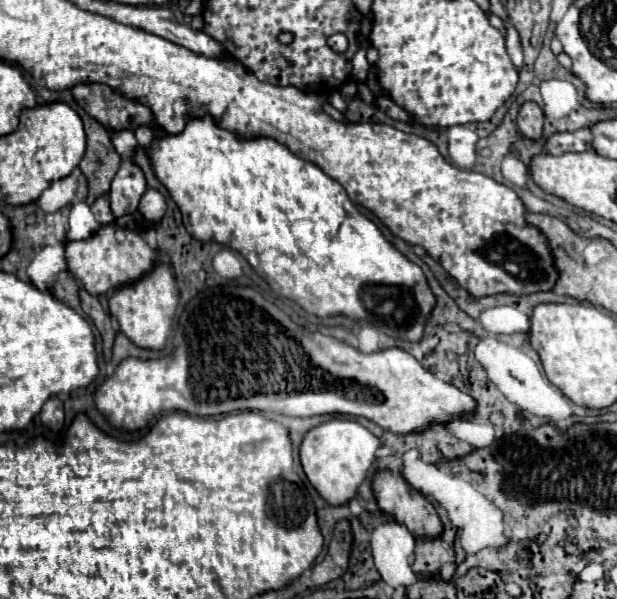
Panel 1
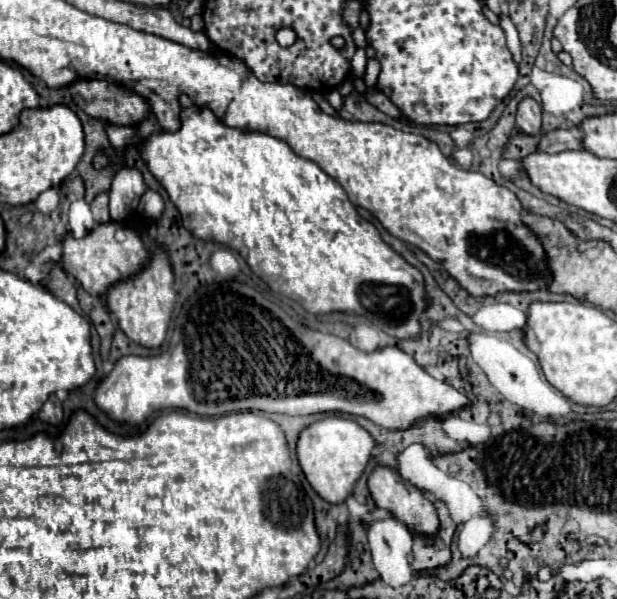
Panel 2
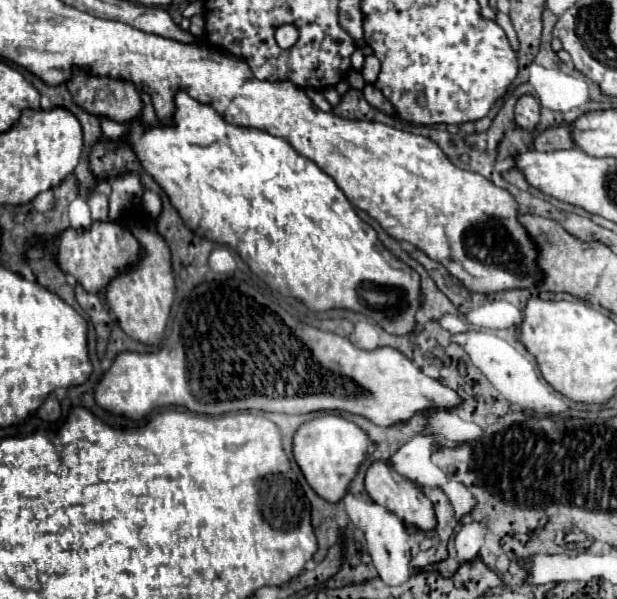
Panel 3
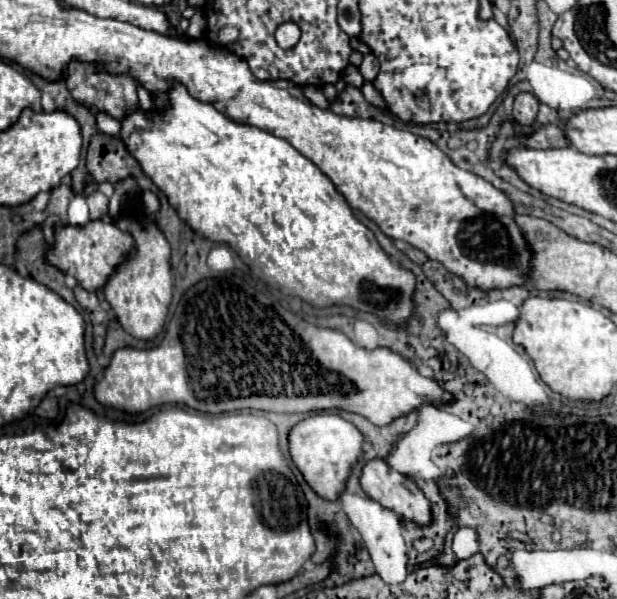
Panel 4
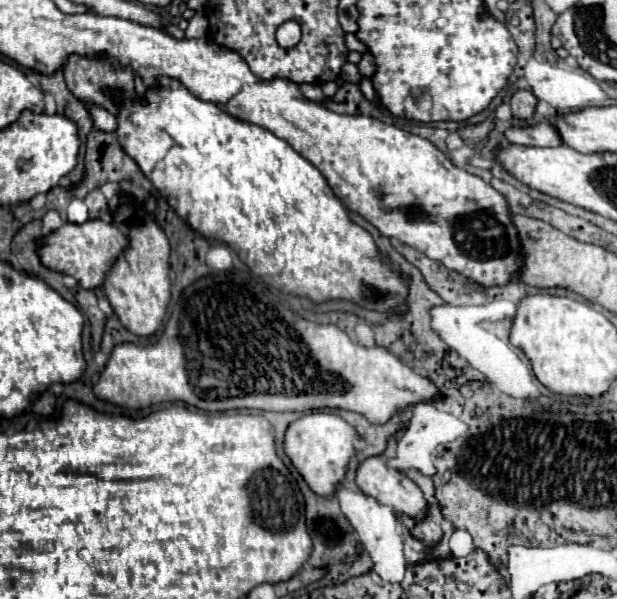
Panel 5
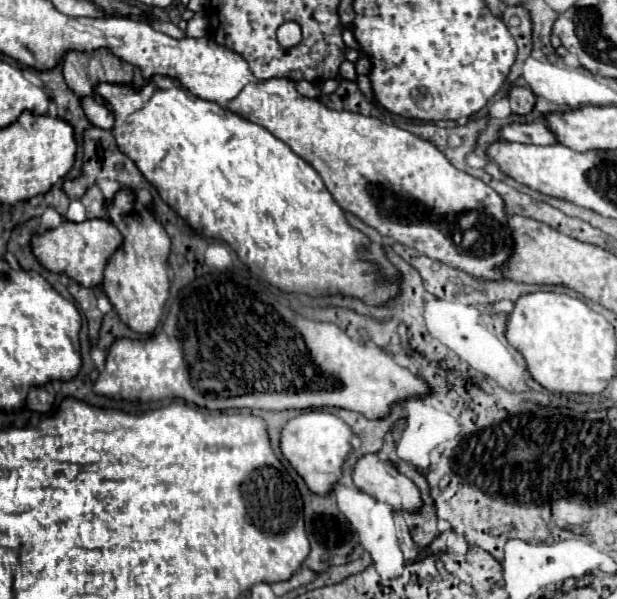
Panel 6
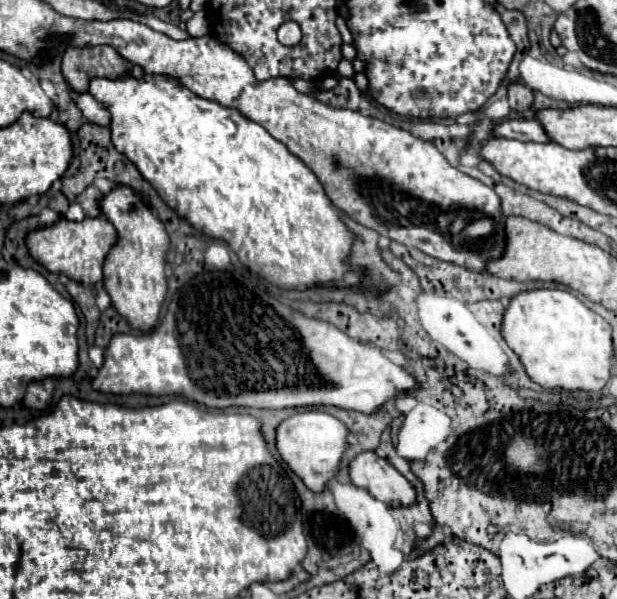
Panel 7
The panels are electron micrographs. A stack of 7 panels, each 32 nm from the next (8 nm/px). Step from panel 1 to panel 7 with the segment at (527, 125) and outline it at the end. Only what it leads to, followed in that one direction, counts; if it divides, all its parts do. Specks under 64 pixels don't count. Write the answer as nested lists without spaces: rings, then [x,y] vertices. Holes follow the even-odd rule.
[[[510,84],[508,88],[508,98],[510,98],[510,108],[516,112],[524,112],[532,106],[534,102],[534,92],[522,84]]]

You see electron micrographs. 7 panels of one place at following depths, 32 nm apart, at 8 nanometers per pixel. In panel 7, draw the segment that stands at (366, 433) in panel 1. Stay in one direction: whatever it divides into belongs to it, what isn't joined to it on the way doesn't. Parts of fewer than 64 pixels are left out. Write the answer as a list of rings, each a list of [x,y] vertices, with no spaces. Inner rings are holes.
[[[304,410],[278,426],[276,448],[312,492],[324,492],[328,482],[338,474],[342,454],[348,448],[348,434],[348,428],[336,416],[322,410]]]

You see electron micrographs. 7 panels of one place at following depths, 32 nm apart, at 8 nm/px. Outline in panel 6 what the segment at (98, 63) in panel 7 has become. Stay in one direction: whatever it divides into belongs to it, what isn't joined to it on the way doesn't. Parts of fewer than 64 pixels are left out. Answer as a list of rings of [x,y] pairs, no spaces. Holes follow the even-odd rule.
[[[110,50],[96,52],[68,52],[62,62],[62,72],[68,88],[78,96],[92,96],[96,102],[104,104],[108,110],[108,102],[94,94],[94,86],[100,82],[110,84],[132,84],[134,66],[112,56]]]

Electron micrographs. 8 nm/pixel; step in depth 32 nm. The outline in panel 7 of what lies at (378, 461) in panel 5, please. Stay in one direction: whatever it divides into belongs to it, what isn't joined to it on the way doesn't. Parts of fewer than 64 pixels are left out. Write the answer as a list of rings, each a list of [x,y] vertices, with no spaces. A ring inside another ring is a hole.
[[[374,452],[358,454],[350,464],[350,478],[374,498],[386,504],[412,506],[416,502],[414,486],[388,462]]]

